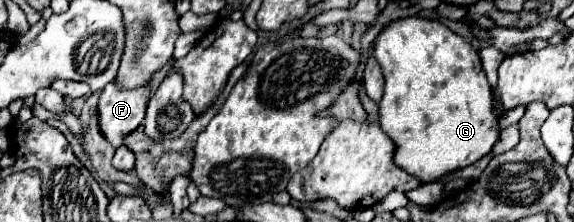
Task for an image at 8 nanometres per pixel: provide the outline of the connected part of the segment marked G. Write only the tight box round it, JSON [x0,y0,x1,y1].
[372,17,498,183]

